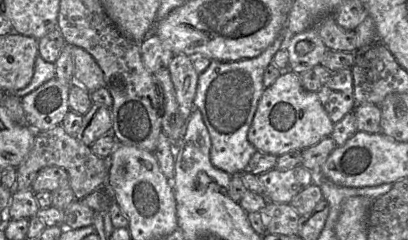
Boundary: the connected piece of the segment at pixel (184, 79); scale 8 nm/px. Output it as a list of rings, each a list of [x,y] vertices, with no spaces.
[[[182,54],[173,57],[168,66],[168,71],[170,73],[170,77],[174,85],[176,100],[179,107],[179,114],[185,120],[185,132],[186,132],[187,121],[190,118],[194,109],[193,102],[198,86],[199,74],[194,69],[191,62],[191,58]]]

